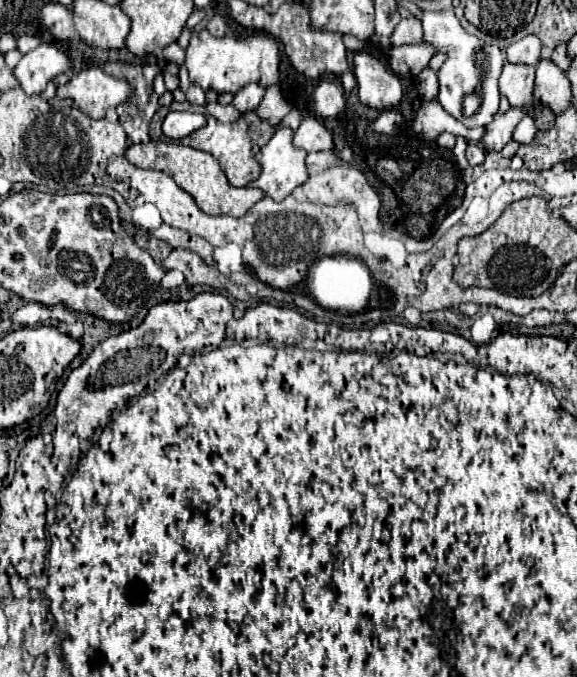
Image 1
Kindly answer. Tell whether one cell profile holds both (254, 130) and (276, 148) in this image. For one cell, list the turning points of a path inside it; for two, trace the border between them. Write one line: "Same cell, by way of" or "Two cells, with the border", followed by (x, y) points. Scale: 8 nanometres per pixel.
Two cells, with the border (251, 185), (254, 180), (259, 178), (259, 173), (262, 173), (262, 167), (259, 167), (256, 154), (268, 143), (268, 140), (272, 138), (280, 126)

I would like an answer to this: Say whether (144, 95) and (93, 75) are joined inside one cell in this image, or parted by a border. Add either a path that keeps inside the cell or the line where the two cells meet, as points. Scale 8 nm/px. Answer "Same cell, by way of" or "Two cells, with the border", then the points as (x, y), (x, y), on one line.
Two cells, with the border (103, 68), (106, 74), (127, 80), (127, 83), (132, 87), (130, 97), (117, 108)

